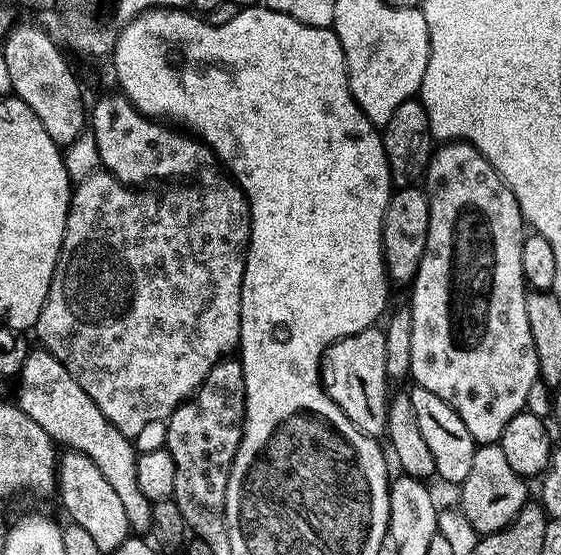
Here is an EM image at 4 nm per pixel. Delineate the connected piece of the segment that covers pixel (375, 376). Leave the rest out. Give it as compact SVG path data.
M371 324L367 330L361 330L347 338L337 338L322 353L320 363L320 381L326 395L340 408L340 412L344 412L344 416L348 416L348 420L352 420L352 424L356 424L356 428L364 431L369 438L377 439L386 433L388 352L384 350L385 340L385 329Z

